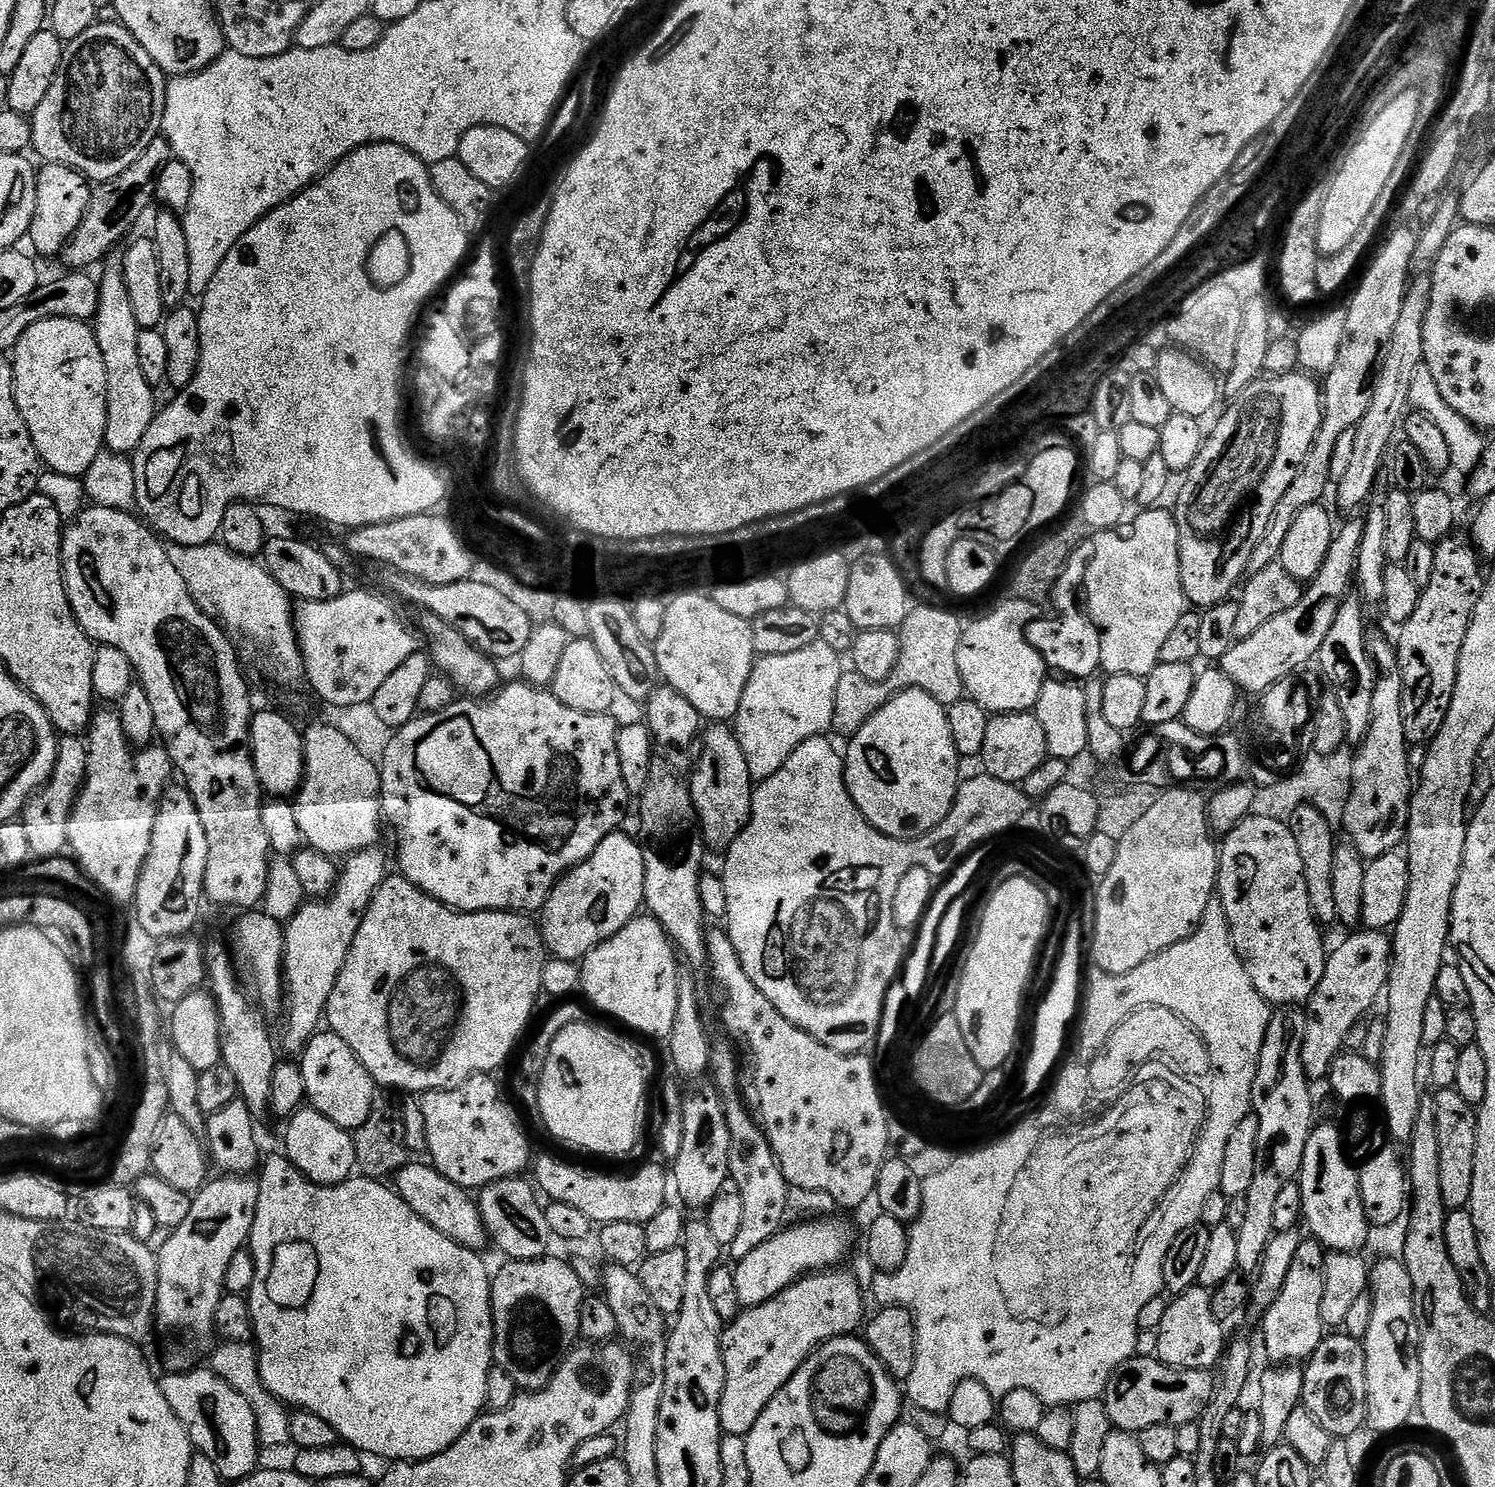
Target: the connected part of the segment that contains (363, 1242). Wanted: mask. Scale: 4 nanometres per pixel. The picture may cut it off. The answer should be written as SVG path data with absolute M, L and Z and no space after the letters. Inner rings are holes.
M287 1155L263 1161L258 1176L258 1210L250 1237L250 1251L256 1273L254 1286L246 1299L252 1311L254 1344L260 1358L260 1380L285 1405L318 1414L334 1426L337 1437L357 1452L381 1456L387 1462L415 1462L442 1454L485 1411L486 1378L494 1367L492 1359L492 1276L479 1251L464 1248L446 1238L430 1222L418 1218L410 1206L387 1183L367 1178L349 1178L343 1184L316 1184L307 1180L288 1161Z

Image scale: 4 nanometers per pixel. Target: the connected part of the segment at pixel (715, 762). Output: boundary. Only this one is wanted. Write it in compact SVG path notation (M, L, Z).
M712 722L703 729L702 751L695 761L691 776L692 801L696 816L700 819L700 835L704 837L705 849L709 853L727 853L752 816L754 791L750 766L746 766L746 754L742 754L735 731L727 723Z

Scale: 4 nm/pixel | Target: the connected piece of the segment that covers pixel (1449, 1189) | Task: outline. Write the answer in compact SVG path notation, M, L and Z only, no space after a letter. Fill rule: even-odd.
M1442 1088L1435 1093L1436 1130L1442 1168L1442 1202L1445 1209L1464 1210L1472 1197L1474 1186L1474 1150L1476 1149L1477 1109L1462 1098L1455 1088Z

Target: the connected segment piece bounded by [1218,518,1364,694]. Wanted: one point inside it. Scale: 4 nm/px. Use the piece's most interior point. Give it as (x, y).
(1275, 651)

